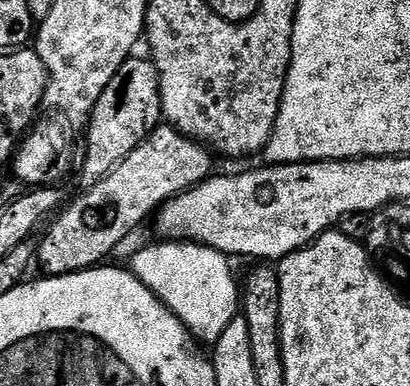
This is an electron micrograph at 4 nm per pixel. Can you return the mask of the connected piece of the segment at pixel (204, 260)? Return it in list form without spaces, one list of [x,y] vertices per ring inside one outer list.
[[[161,240],[156,244],[143,247],[134,256],[134,276],[189,329],[194,339],[206,344],[217,342],[223,336],[223,328],[239,314],[239,282],[233,279],[230,259],[195,242]]]

